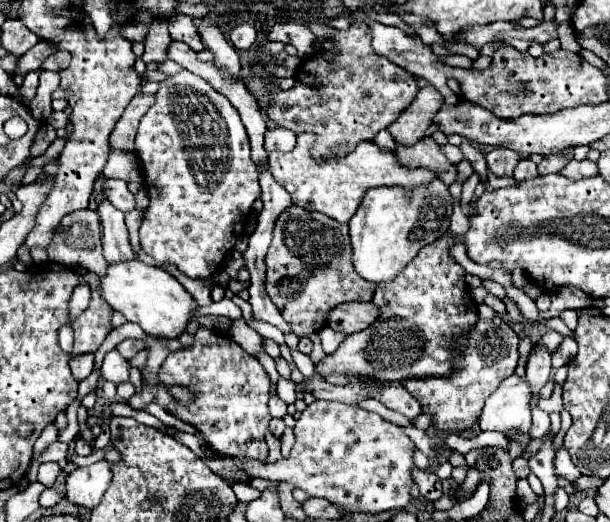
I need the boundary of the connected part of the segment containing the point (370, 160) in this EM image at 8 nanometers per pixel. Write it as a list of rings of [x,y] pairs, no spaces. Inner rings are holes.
[[[300,135],[294,151],[290,151],[290,153],[272,151],[270,153],[270,173],[290,193],[294,205],[304,207],[308,211],[326,213],[332,219],[338,219],[340,223],[348,223],[348,219],[356,213],[366,189],[382,187],[382,185],[388,185],[388,187],[400,185],[406,191],[412,191],[414,187],[428,183],[428,179],[432,179],[436,175],[426,169],[406,169],[406,167],[398,165],[394,153],[382,151],[372,141],[358,143],[358,147],[344,159],[332,157],[332,159],[324,161],[322,165],[312,159],[312,155],[310,155],[312,145],[314,145],[314,135]]]

